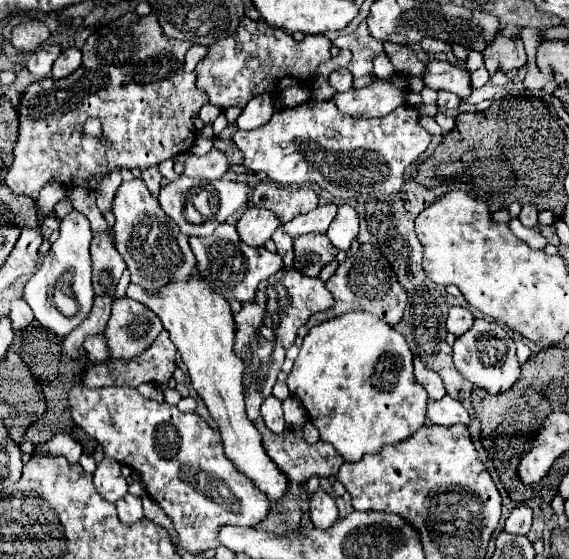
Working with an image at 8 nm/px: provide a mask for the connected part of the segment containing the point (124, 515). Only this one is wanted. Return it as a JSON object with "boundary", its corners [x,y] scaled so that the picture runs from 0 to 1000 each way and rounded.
{"boundary":[[[220,884],[209,898],[206,898],[206,919],[209,930],[216,937],[237,937],[251,927],[251,905],[248,905],[248,891],[234,887],[234,884]]]}

